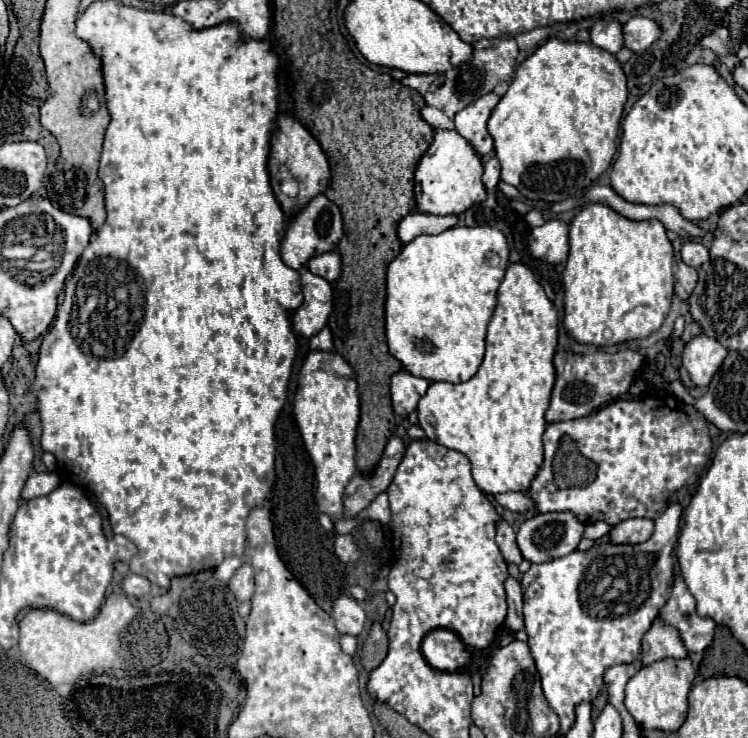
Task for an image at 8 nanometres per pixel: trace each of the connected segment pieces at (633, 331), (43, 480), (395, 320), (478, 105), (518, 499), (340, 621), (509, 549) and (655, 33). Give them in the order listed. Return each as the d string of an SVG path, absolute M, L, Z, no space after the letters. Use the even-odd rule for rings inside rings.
M588 204L570 224L570 254L562 274L564 285L564 328L568 336L582 344L612 346L628 340L640 340L654 334L672 304L674 250L666 228L658 220L634 222L618 216L610 206Z
M32 474L22 490L22 498L24 500L32 500L32 498L38 498L38 496L44 496L46 492L54 490L58 486L58 478L56 474Z
M454 226L448 228L436 236L418 236L416 240L412 240L410 244L402 246L402 252L398 254L398 258L394 258L388 266L388 274L386 274L386 284L388 284L388 294L386 294L386 338L388 338L388 348L390 354L404 366L406 372L410 372L412 376L418 378L426 378L430 382L466 382L470 380L476 370L480 368L482 360L484 360L484 340L486 340L486 328L488 322L494 314L496 308L496 292L498 286L504 278L504 272L508 268L508 244L506 244L506 236L492 226L476 226L476 228L468 228L468 226Z
M490 92L482 98L478 98L474 104L466 106L454 118L454 130L470 142L470 146L474 148L474 152L478 156L486 156L494 148L494 142L486 130L486 122L490 118L494 106L498 104L498 100L500 100L500 96Z
M504 492L494 496L494 500L496 504L512 512L526 512L526 496L522 496L522 492Z
M340 596L334 602L332 616L334 616L336 628L338 628L340 634L358 636L364 628L364 622L366 622L364 610L360 608L360 604L352 596Z
M506 520L496 522L496 544L498 544L506 562L514 562L514 564L522 562L522 554L516 546L516 534Z
M632 16L624 26L624 46L632 52L644 52L660 36L660 26L644 16Z

